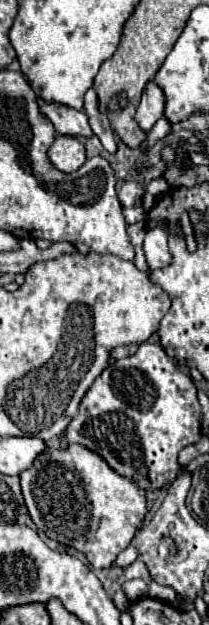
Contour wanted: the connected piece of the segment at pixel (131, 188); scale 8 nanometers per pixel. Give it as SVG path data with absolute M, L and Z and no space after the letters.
M128 179L122 183L120 191L118 191L118 199L124 207L132 207L132 205L138 205L144 197L144 185L138 183L136 179Z

